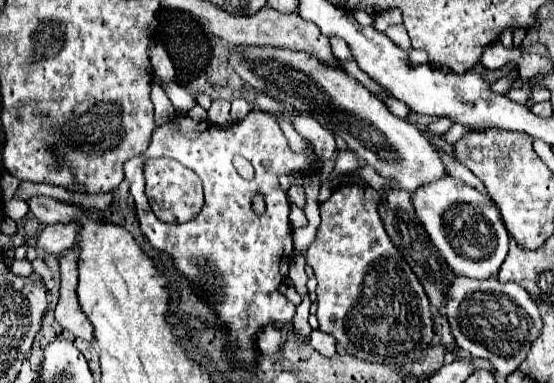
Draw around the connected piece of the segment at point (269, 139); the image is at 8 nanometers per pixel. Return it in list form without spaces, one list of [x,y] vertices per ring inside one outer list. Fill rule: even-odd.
[[[251,110],[245,116],[245,120],[241,120],[239,124],[231,124],[227,128],[213,126],[209,122],[195,122],[189,116],[177,116],[175,120],[167,122],[163,126],[157,126],[153,130],[151,144],[147,146],[147,150],[141,152],[139,156],[133,156],[129,162],[125,162],[125,178],[129,180],[131,196],[135,200],[135,212],[141,222],[141,232],[147,236],[147,240],[151,242],[153,248],[167,252],[173,258],[175,268],[181,270],[183,276],[187,276],[191,280],[195,292],[199,296],[203,296],[213,306],[219,320],[229,326],[231,346],[235,348],[233,358],[237,364],[253,366],[253,360],[255,360],[253,344],[255,344],[255,336],[257,336],[259,328],[263,328],[269,322],[289,322],[295,314],[295,306],[277,290],[279,284],[288,277],[293,256],[293,230],[289,226],[289,218],[287,218],[289,202],[287,202],[287,194],[281,190],[281,186],[277,182],[277,176],[289,174],[289,172],[307,172],[307,170],[311,170],[311,168],[305,164],[305,158],[301,158],[289,150],[289,144],[283,136],[275,116],[261,112],[261,110]],[[159,156],[173,158],[173,160],[181,162],[183,166],[197,172],[197,176],[203,182],[205,206],[199,212],[199,216],[189,220],[187,224],[165,224],[149,208],[149,202],[145,198],[143,164],[147,158],[159,158]],[[235,156],[243,156],[253,164],[255,178],[251,182],[243,180],[237,174],[237,170],[233,166]],[[261,160],[269,160],[271,166],[265,168],[261,164]],[[257,190],[261,190],[261,194],[265,196],[265,204],[267,204],[267,210],[263,216],[257,216],[251,210],[251,198],[255,196]]]

